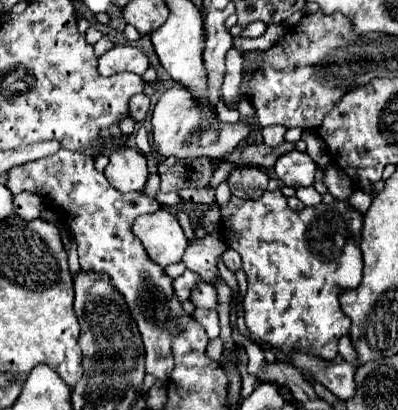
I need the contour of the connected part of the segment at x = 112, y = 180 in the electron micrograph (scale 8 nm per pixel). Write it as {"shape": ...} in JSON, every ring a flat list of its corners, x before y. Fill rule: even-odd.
{"shape":[[125,146,109,150,109,164,105,168,105,178,119,192,139,192,147,182,147,160,141,150]]}

